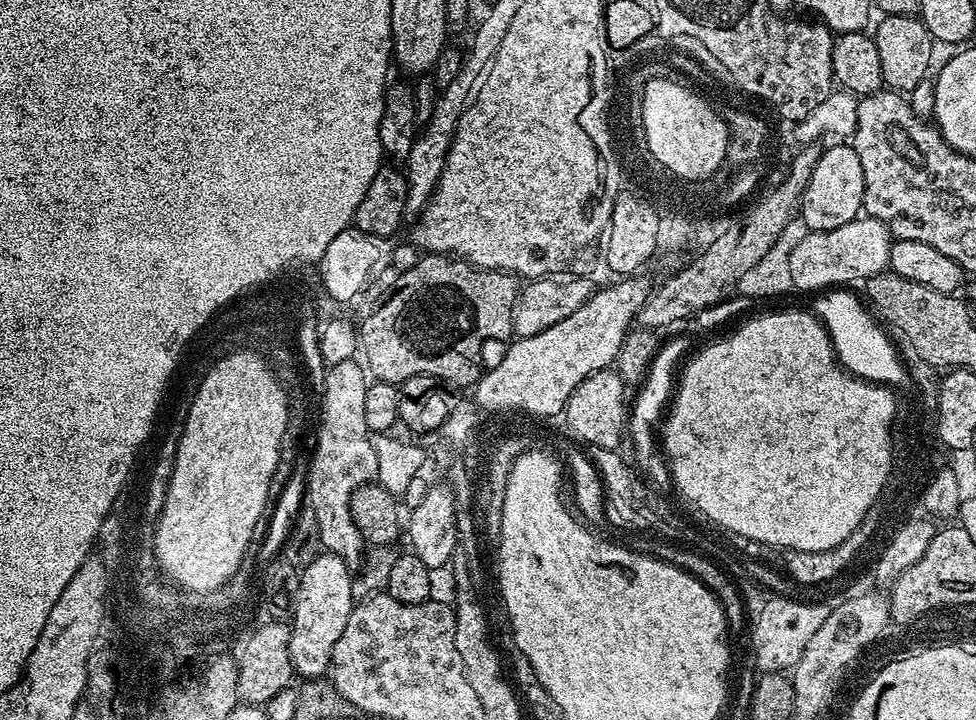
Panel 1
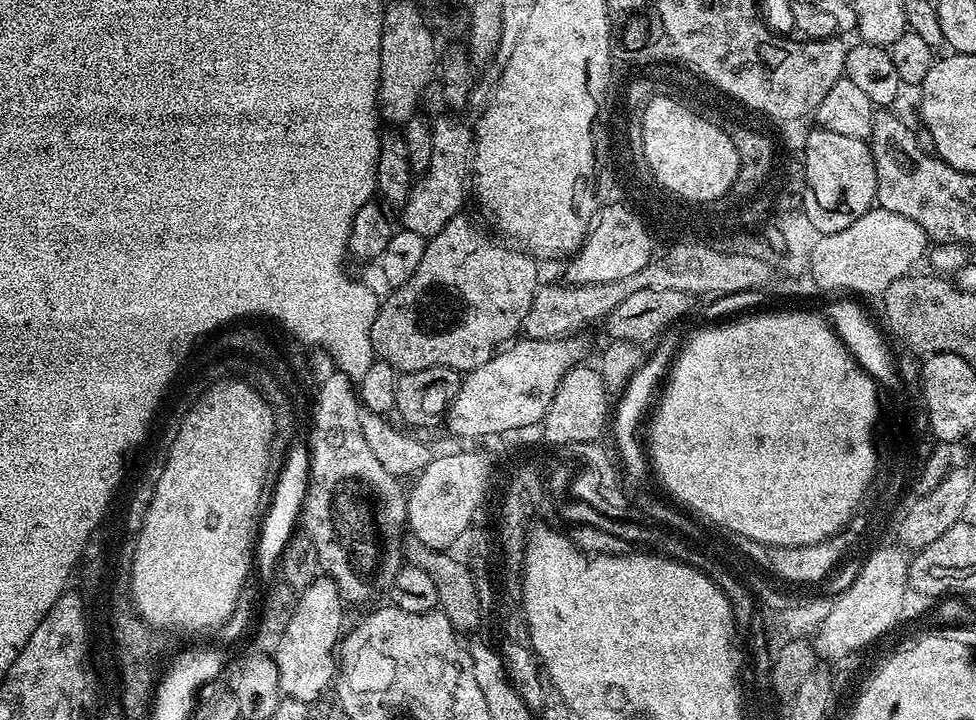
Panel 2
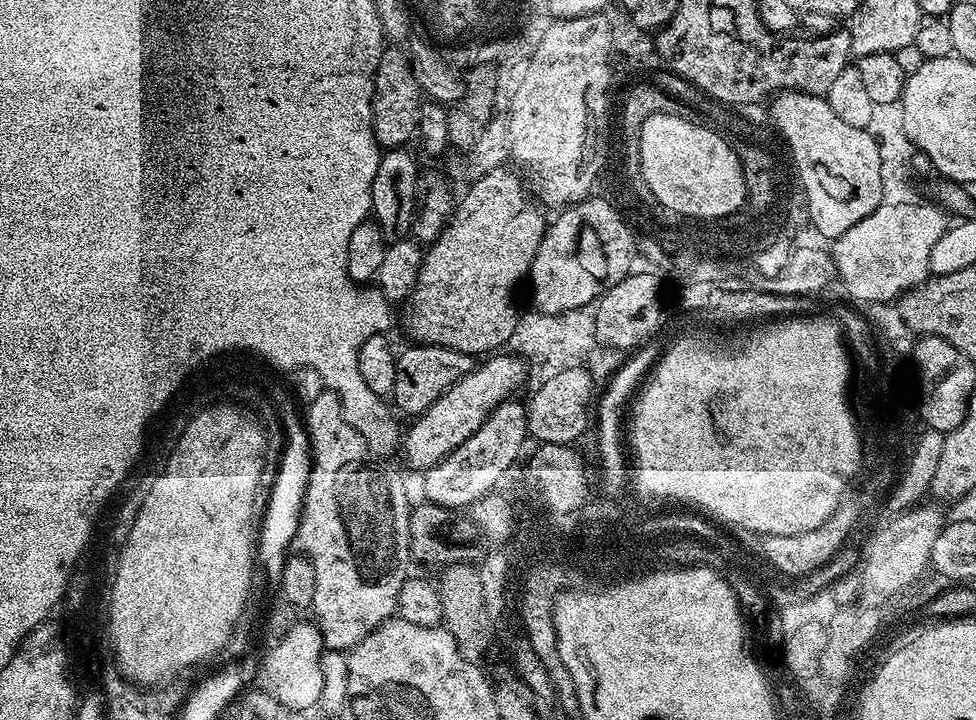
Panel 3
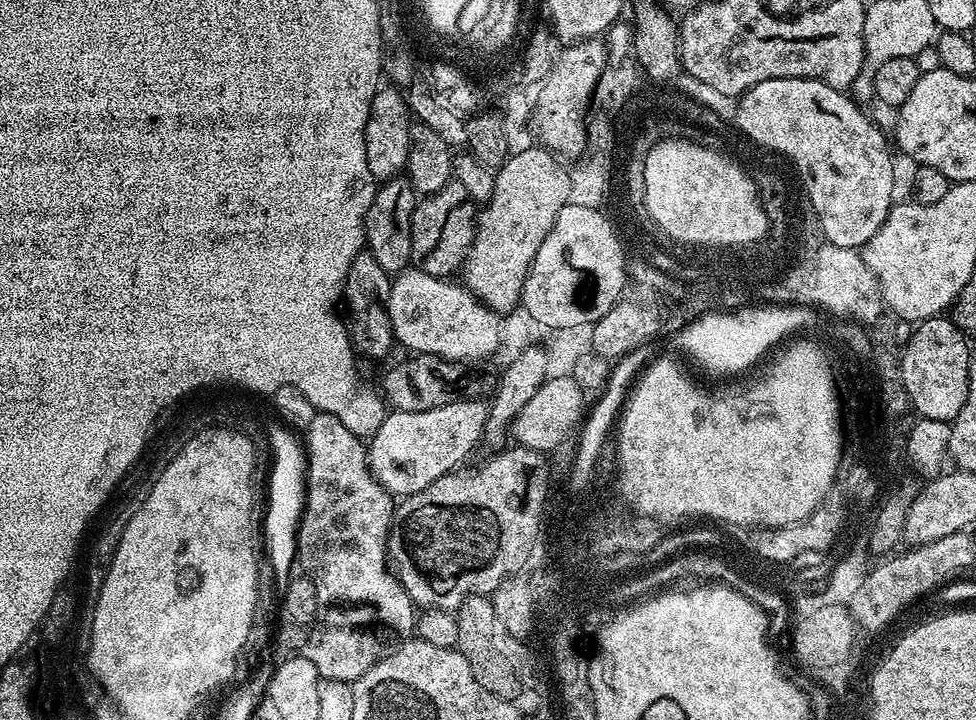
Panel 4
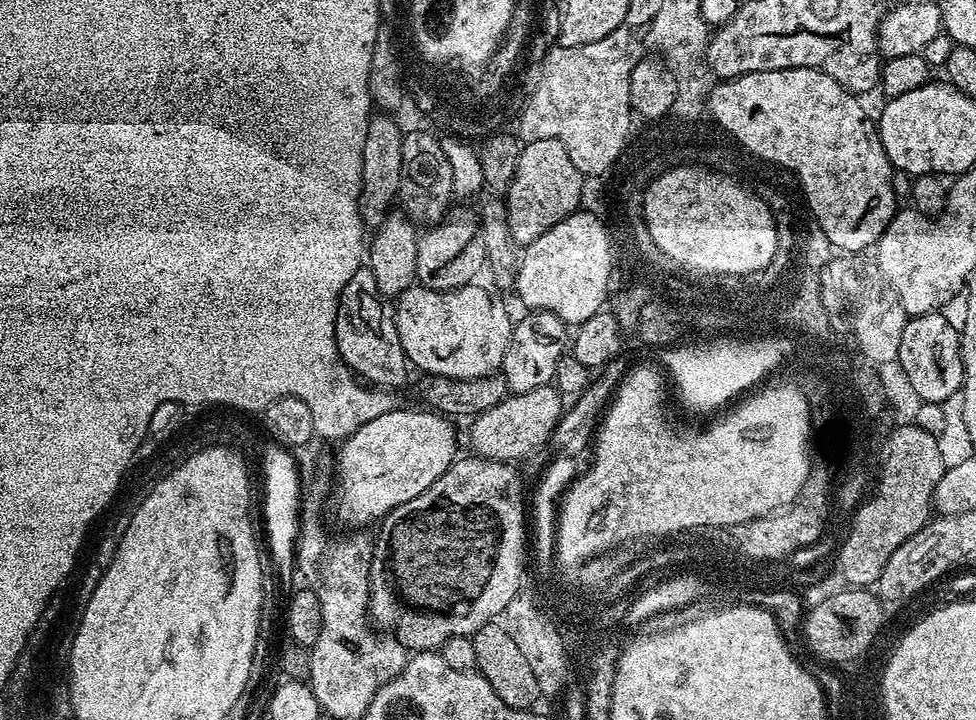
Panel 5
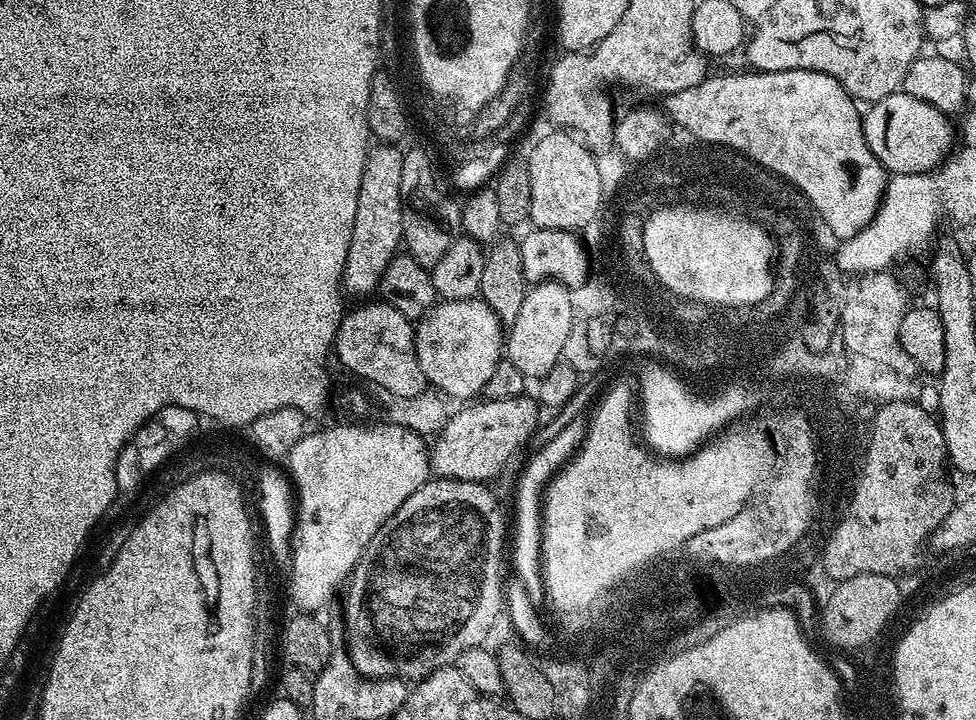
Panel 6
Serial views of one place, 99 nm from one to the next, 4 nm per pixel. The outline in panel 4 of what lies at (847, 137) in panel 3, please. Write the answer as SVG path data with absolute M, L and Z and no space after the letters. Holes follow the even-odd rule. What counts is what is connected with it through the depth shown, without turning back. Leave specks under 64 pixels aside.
M770 78L766 82L758 82L759 87L748 95L744 100L743 108L739 110L739 121L743 128L757 140L764 141L766 144L772 145L774 148L783 149L786 153L791 153L796 161L799 161L799 168L803 168L804 176L807 177L808 188L811 189L812 198L819 208L820 216L823 217L823 229L826 238L830 244L834 246L842 246L843 248L863 249L868 243L868 239L877 232L882 226L882 222L888 217L888 211L892 209L891 200L891 183L893 181L892 160L893 153L888 153L888 144L890 148L890 140L880 133L880 128L863 112L861 105L853 100L847 91L835 88L834 86L826 86L826 82L821 80L807 80L806 78Z

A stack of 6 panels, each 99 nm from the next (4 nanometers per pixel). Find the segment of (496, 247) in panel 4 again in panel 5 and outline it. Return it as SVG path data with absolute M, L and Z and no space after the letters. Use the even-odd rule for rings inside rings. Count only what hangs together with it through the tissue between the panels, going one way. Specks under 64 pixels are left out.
M545 138L530 141L520 149L518 170L506 193L508 224L513 242L527 246L541 236L550 226L562 222L570 213L581 207L585 177L575 166L573 153L558 139Z

